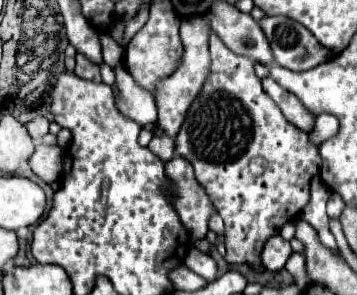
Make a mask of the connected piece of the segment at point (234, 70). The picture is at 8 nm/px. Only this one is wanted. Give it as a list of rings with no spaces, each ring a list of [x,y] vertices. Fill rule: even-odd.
[[[211,34],[211,78],[191,104],[187,118],[175,138],[175,152],[187,158],[195,168],[195,178],[207,190],[217,212],[225,222],[225,260],[229,264],[261,266],[261,250],[269,236],[279,234],[285,222],[297,218],[311,198],[309,180],[319,172],[321,158],[317,146],[309,142],[307,132],[293,126],[261,88],[253,62],[231,52],[217,34]]]

